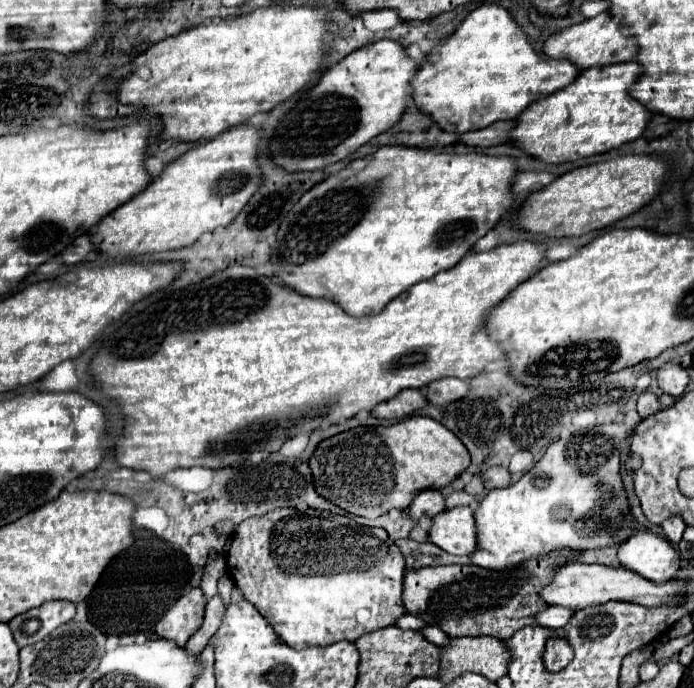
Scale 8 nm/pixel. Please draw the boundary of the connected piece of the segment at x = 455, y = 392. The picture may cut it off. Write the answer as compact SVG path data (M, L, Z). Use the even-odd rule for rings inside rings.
M445 377L445 379L433 381L431 385L427 385L427 399L433 405L449 405L451 401L465 397L469 391L471 391L471 385L467 381Z

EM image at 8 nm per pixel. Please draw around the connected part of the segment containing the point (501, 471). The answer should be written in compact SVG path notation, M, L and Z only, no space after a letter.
M491 467L487 471L481 473L483 485L485 489L495 489L495 487L507 487L511 483L511 473L507 471L507 467Z

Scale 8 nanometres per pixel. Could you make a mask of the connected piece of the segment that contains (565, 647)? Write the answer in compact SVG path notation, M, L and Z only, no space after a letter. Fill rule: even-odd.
M549 639L545 644L543 662L547 671L561 671L573 659L573 649L565 639Z

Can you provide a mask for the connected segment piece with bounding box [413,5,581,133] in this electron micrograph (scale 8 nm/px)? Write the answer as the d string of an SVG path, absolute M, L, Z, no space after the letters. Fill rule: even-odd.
M481 5L473 13L467 15L463 25L443 43L439 43L429 55L427 63L421 65L419 73L413 79L413 99L421 107L423 113L431 115L441 129L465 133L473 129L489 127L495 121L517 119L531 103L535 103L541 95L559 91L571 85L577 75L581 73L579 67L573 65L569 59L553 59L543 51L533 47L533 41L521 31L521 25L515 17L501 5Z

